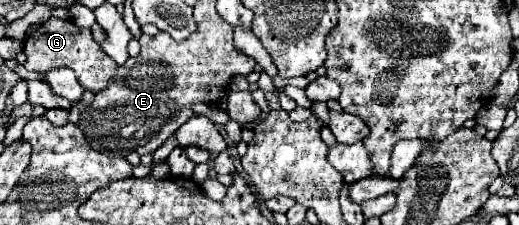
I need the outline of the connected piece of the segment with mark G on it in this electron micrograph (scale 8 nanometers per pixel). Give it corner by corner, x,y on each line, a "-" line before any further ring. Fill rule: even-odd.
49,18
47,22
43,22
35,34
25,38
25,68
27,70
35,70
35,72
49,72
53,68
61,68
67,66
77,74
79,84
85,90
93,90
93,92
101,92
107,82
111,82
117,74
117,64
101,50
101,46
93,40
91,28
79,28
77,24
73,24
71,20
59,20
59,18

